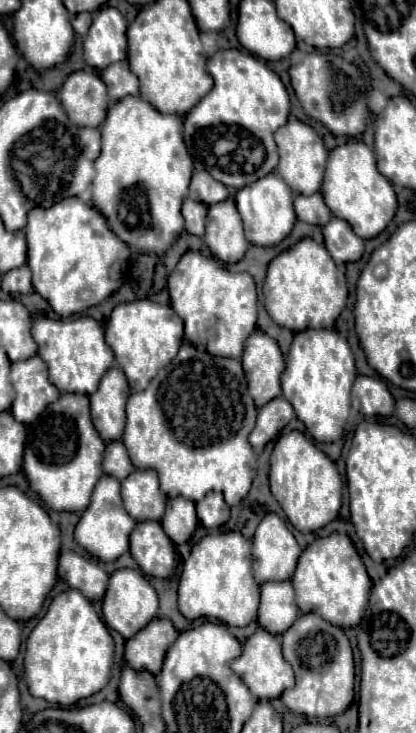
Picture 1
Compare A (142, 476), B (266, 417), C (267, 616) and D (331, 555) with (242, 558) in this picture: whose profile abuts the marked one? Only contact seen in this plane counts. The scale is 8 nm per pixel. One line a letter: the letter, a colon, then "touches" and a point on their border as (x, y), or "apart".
A: apart
B: apart
C: touches (259, 602)
D: apart

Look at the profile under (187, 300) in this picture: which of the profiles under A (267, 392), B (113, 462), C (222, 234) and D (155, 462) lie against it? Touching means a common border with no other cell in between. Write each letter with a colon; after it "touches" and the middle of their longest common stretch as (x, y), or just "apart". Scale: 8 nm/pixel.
A: touches (245, 344)
B: apart
C: touches (217, 258)
D: touches (210, 353)

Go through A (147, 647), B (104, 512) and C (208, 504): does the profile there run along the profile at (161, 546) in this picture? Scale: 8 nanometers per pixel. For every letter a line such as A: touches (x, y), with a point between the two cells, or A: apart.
A: apart
B: touches (129, 535)
C: apart

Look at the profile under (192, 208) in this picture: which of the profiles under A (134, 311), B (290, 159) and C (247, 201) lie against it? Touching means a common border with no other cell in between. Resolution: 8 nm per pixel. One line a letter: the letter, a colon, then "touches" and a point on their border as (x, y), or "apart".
A: apart
B: apart
C: apart

